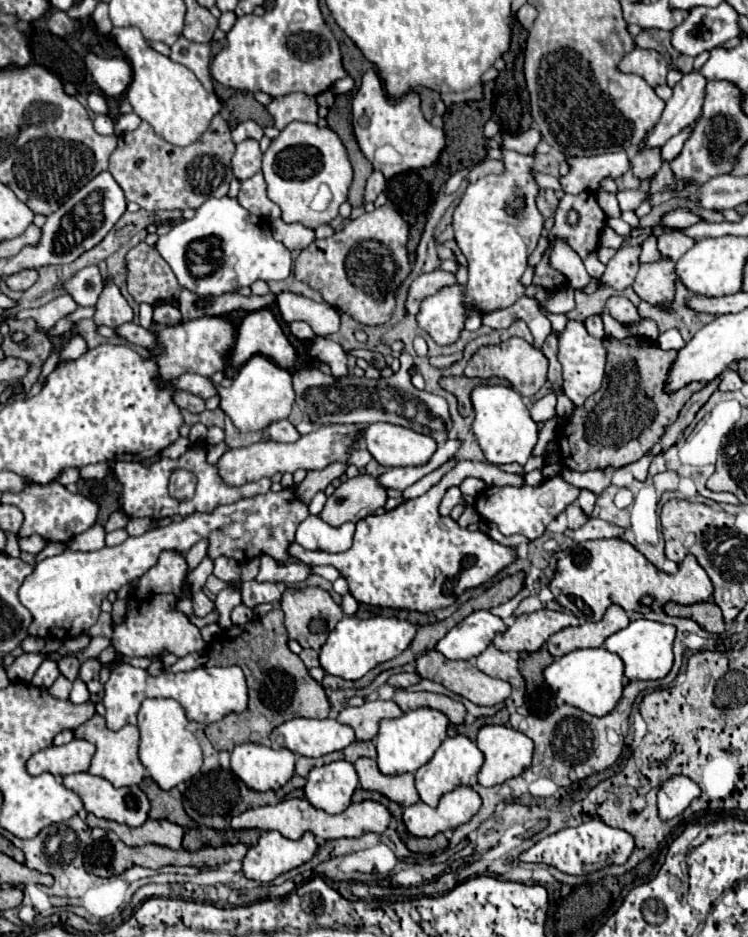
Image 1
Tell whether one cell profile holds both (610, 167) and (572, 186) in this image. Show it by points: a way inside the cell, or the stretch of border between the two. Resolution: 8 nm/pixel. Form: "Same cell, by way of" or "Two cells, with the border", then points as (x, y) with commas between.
Same cell, by way of (591, 174)

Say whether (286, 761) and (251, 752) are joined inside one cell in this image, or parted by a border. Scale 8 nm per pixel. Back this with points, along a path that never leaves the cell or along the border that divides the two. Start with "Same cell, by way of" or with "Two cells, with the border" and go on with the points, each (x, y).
Same cell, by way of (269, 759)

